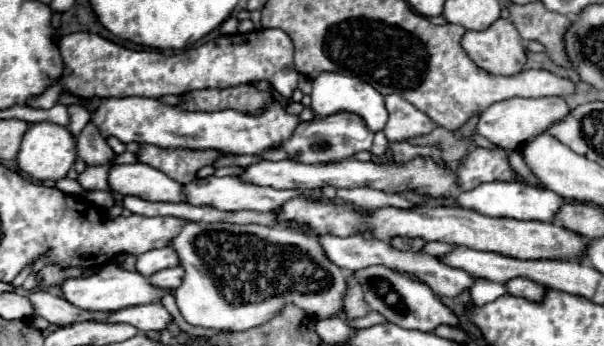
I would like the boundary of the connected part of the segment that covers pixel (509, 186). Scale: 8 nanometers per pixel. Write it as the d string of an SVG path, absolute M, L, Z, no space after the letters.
M522 181L482 183L472 191L462 191L456 201L460 201L462 207L474 209L474 211L478 211L482 215L488 215L488 217L534 219L534 221L546 221L546 223L552 223L556 219L558 211L562 209L562 205L564 205L564 197L560 197L558 193L554 193L550 189L538 189L538 187L532 187L532 185L522 183Z

